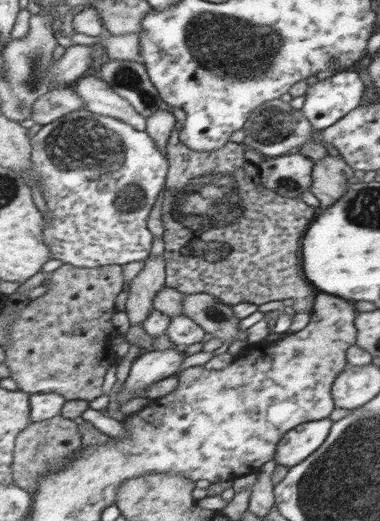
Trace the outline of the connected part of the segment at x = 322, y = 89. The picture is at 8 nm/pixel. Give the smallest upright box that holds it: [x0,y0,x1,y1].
[300,68,362,131]

